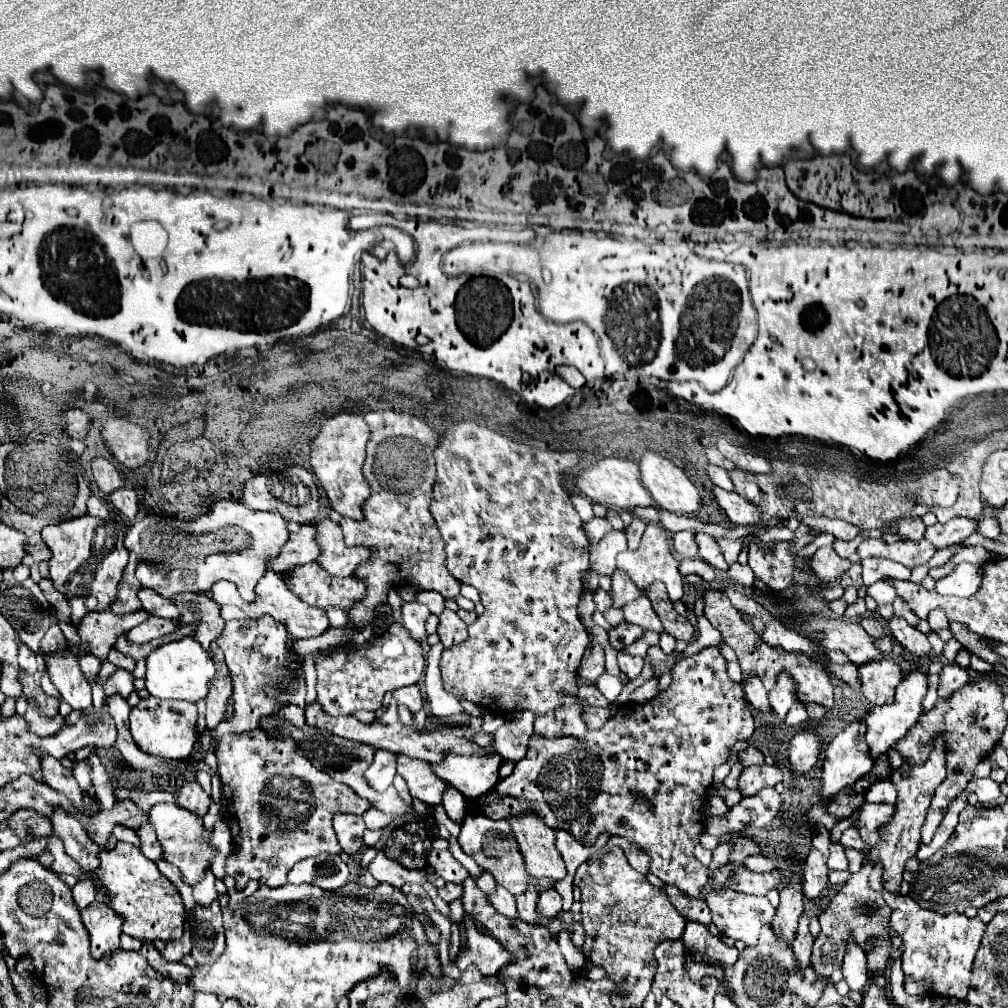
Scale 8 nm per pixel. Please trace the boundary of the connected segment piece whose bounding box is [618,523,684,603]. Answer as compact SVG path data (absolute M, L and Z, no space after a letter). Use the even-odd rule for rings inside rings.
M648 523L648 527L646 527L646 531L642 535L642 541L640 541L636 551L624 551L624 553L618 555L618 567L624 569L642 591L650 583L662 581L666 585L666 589L668 589L668 595L670 595L672 603L682 599L682 595L684 595L684 579L682 579L682 575L678 571L680 561L672 555L670 543L668 543L668 533L658 523Z

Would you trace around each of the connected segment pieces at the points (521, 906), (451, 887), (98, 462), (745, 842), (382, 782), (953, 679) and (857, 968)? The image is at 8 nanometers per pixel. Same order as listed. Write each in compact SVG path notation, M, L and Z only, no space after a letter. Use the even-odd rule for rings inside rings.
M528 887L522 895L516 895L516 905L518 905L518 917L530 925L538 923L538 913L536 913L536 901L538 901L538 893L534 891L534 887Z
M446 883L442 889L438 889L438 895L442 897L442 899L460 899L460 895L462 895L462 885L458 885L458 883Z
M96 457L92 461L92 475L94 475L94 481L96 481L98 489L106 495L124 487L124 479L122 479L120 471L104 457Z
M732 837L732 843L734 843L734 851L732 851L730 863L744 865L744 859L754 853L752 841L750 841L750 839L744 839L744 837Z
M378 749L378 751L374 753L374 761L372 761L372 765L368 767L366 777L368 777L370 785L372 785L376 791L386 791L386 789L392 785L394 775L396 775L396 759L398 759L398 755L392 753L392 751Z
M944 665L942 673L940 673L940 691L944 695L952 695L956 689L968 685L972 681L972 677L966 673L966 669L958 667L958 665Z
M848 939L844 963L842 963L844 981L850 985L852 991L862 991L866 983L870 981L868 975L868 961L866 961L866 949L856 945L854 939Z

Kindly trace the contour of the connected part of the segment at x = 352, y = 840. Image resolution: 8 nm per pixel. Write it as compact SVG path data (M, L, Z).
M338 813L334 815L334 831L336 831L336 839L342 847L344 853L354 855L362 849L362 833L364 833L366 825L364 819L358 815L346 815L346 813Z

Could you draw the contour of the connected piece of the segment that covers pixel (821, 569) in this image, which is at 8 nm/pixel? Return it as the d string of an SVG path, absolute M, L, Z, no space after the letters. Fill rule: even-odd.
M820 547L808 561L808 567L818 576L818 579L830 583L836 581L850 567L850 561L842 559L832 547Z

